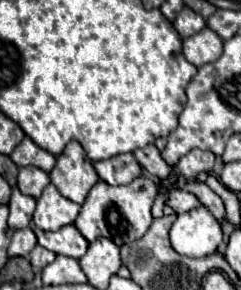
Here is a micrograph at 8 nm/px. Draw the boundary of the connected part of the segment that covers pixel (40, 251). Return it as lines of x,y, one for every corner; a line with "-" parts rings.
36,246
36,248
30,252
30,264
32,264
34,268
44,268
44,266
48,266
54,258
56,258
56,254
50,252
50,250
46,250
46,248
42,248
42,246

